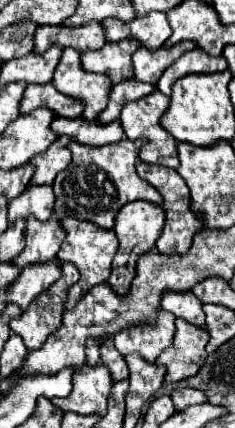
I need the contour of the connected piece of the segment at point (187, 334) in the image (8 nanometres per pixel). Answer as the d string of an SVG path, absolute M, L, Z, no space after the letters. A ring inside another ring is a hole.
M175 319L175 327L173 343L165 349L165 353L161 353L161 357L157 357L157 365L167 367L165 383L175 383L197 375L207 359L205 345L209 341L209 333L181 319Z

